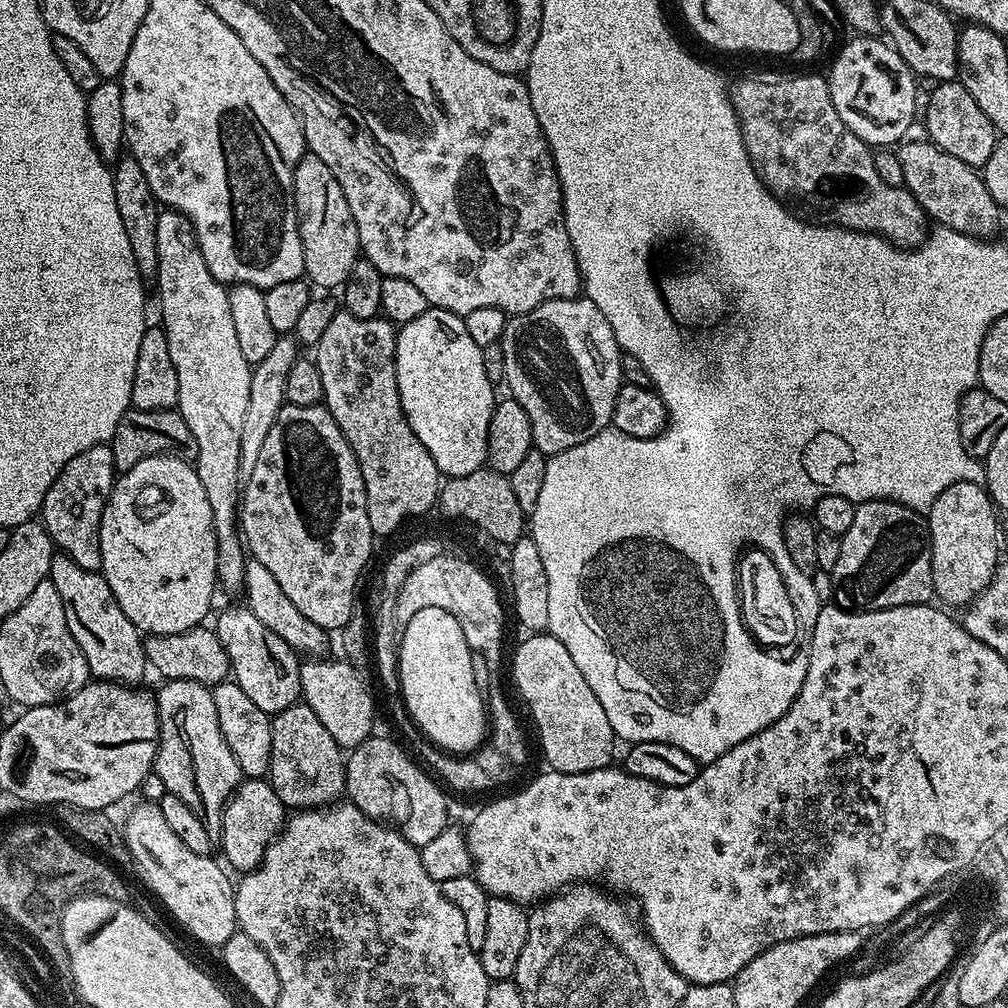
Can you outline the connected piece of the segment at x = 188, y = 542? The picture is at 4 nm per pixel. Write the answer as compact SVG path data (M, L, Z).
M151 456L119 473L102 510L100 545L103 578L118 606L122 606L122 614L126 614L142 634L178 634L199 628L207 621L204 619L212 608L212 595L218 589L216 535L206 490L202 490L202 482L189 461L179 460L177 456Z

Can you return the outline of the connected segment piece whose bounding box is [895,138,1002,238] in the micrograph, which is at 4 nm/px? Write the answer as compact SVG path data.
M908 138L895 149L898 162L902 162L904 187L922 206L925 217L937 225L958 230L958 234L992 238L999 226L1002 208L996 204L986 188L983 175L954 154L935 148L927 139Z

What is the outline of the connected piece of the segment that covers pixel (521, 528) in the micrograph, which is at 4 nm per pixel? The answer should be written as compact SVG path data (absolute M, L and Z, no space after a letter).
M487 466L474 470L474 474L462 474L445 479L438 504L448 509L448 512L476 520L477 524L492 532L493 540L512 545L525 535L526 514L522 506L518 506L518 498L514 498L511 479L505 473L493 472Z

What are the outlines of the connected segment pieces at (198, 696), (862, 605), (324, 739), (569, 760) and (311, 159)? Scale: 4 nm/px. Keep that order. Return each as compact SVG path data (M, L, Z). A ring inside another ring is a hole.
M164 680L161 683L160 692L155 693L156 707L160 709L160 743L156 745L156 763L154 771L157 776L162 778L162 783L166 792L174 794L178 798L182 798L182 802L186 802L190 806L190 810L194 810L194 814L198 814L198 818L202 818L202 822L206 826L208 833L213 838L220 835L220 823L224 817L224 805L227 801L231 800L233 792L239 786L242 773L238 762L234 758L234 754L230 750L230 746L226 746L226 738L222 738L222 728L218 726L218 710L214 710L214 698L212 697L212 688L207 684L199 684L193 680Z
M868 500L865 504L856 505L854 514L854 523L851 524L850 530L840 537L840 549L838 550L838 562L834 562L834 570L831 572L834 602L840 608L849 610L859 610L862 612L873 612L874 610L886 610L894 606L914 606L915 604L927 604L933 599L932 590L932 546L928 539L928 521L919 512L913 508L902 506L893 500Z
M303 702L291 704L271 717L270 762L266 779L274 794L288 810L307 810L331 806L345 795L345 753L338 742L330 738L318 714Z
M559 636L525 637L512 656L512 680L532 711L540 748L548 759L547 767L570 774L609 767L613 763L612 743L617 743L618 737L612 731L610 718L606 718L606 710L602 710L602 702L594 698L594 690L582 678L582 670L578 670Z
M305 154L294 172L292 198L296 205L296 221L302 238L304 276L317 289L339 289L352 273L352 267L356 265L361 250L358 226L354 226L354 214L350 214L346 194L342 194L342 186L338 186L334 170L330 170L330 166L322 162L322 158Z

